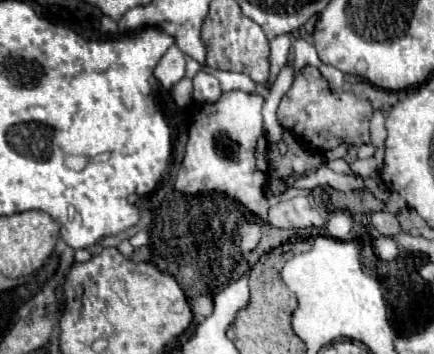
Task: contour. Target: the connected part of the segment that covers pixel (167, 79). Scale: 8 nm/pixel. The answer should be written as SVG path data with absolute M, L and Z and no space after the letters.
M171 46L165 56L159 60L155 68L155 78L161 82L165 90L171 90L173 84L177 84L185 76L185 58L183 52L177 46Z

